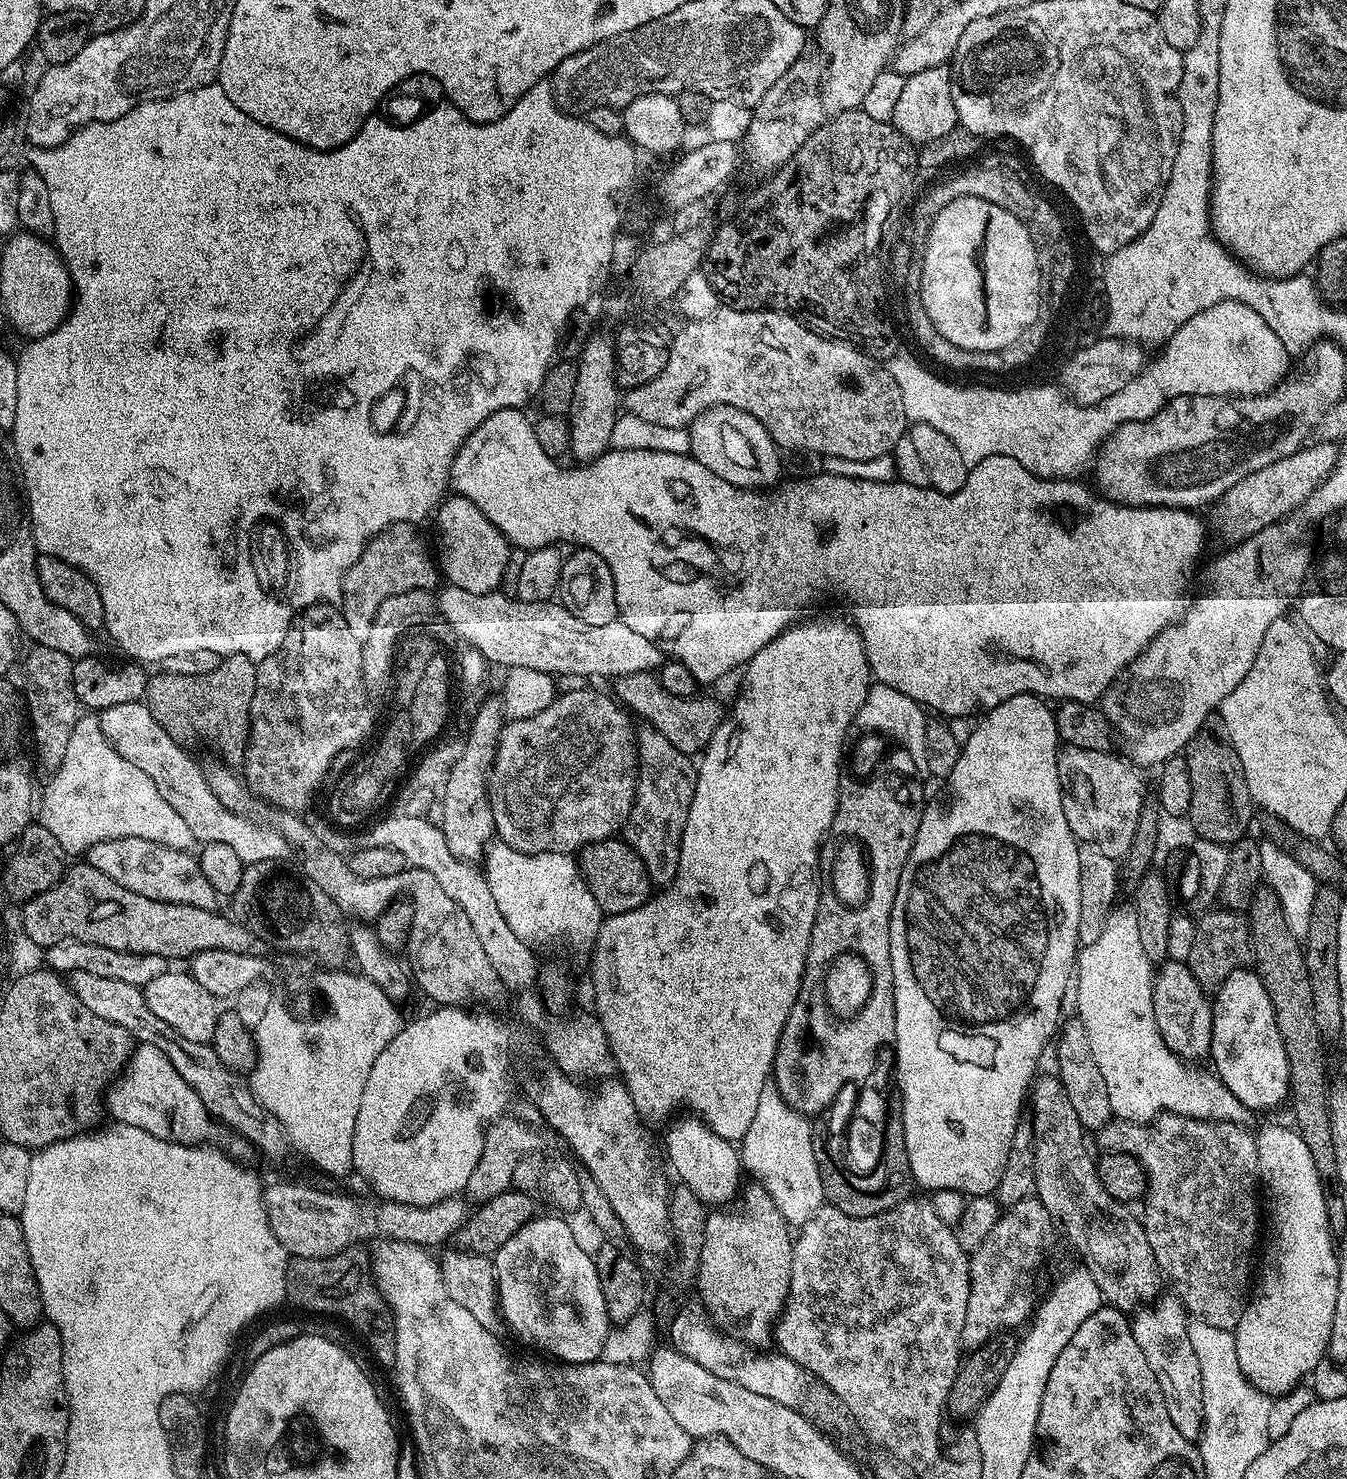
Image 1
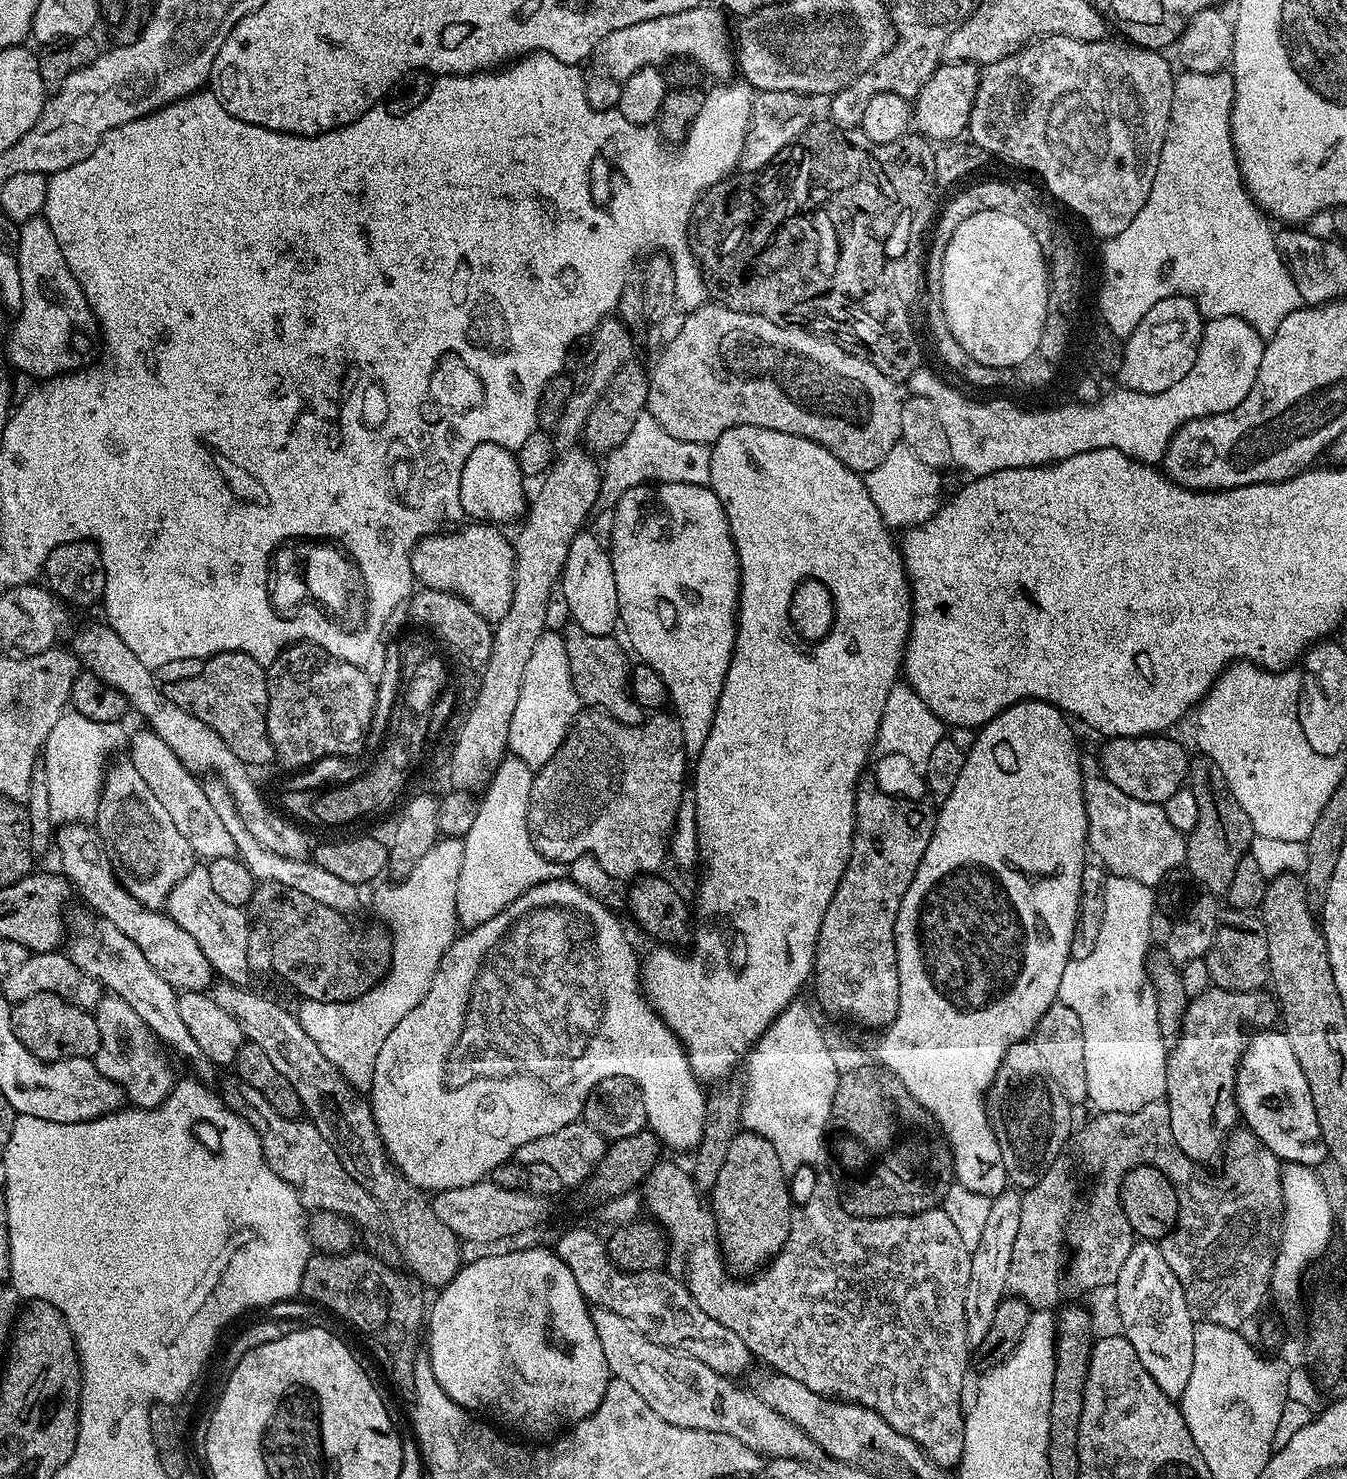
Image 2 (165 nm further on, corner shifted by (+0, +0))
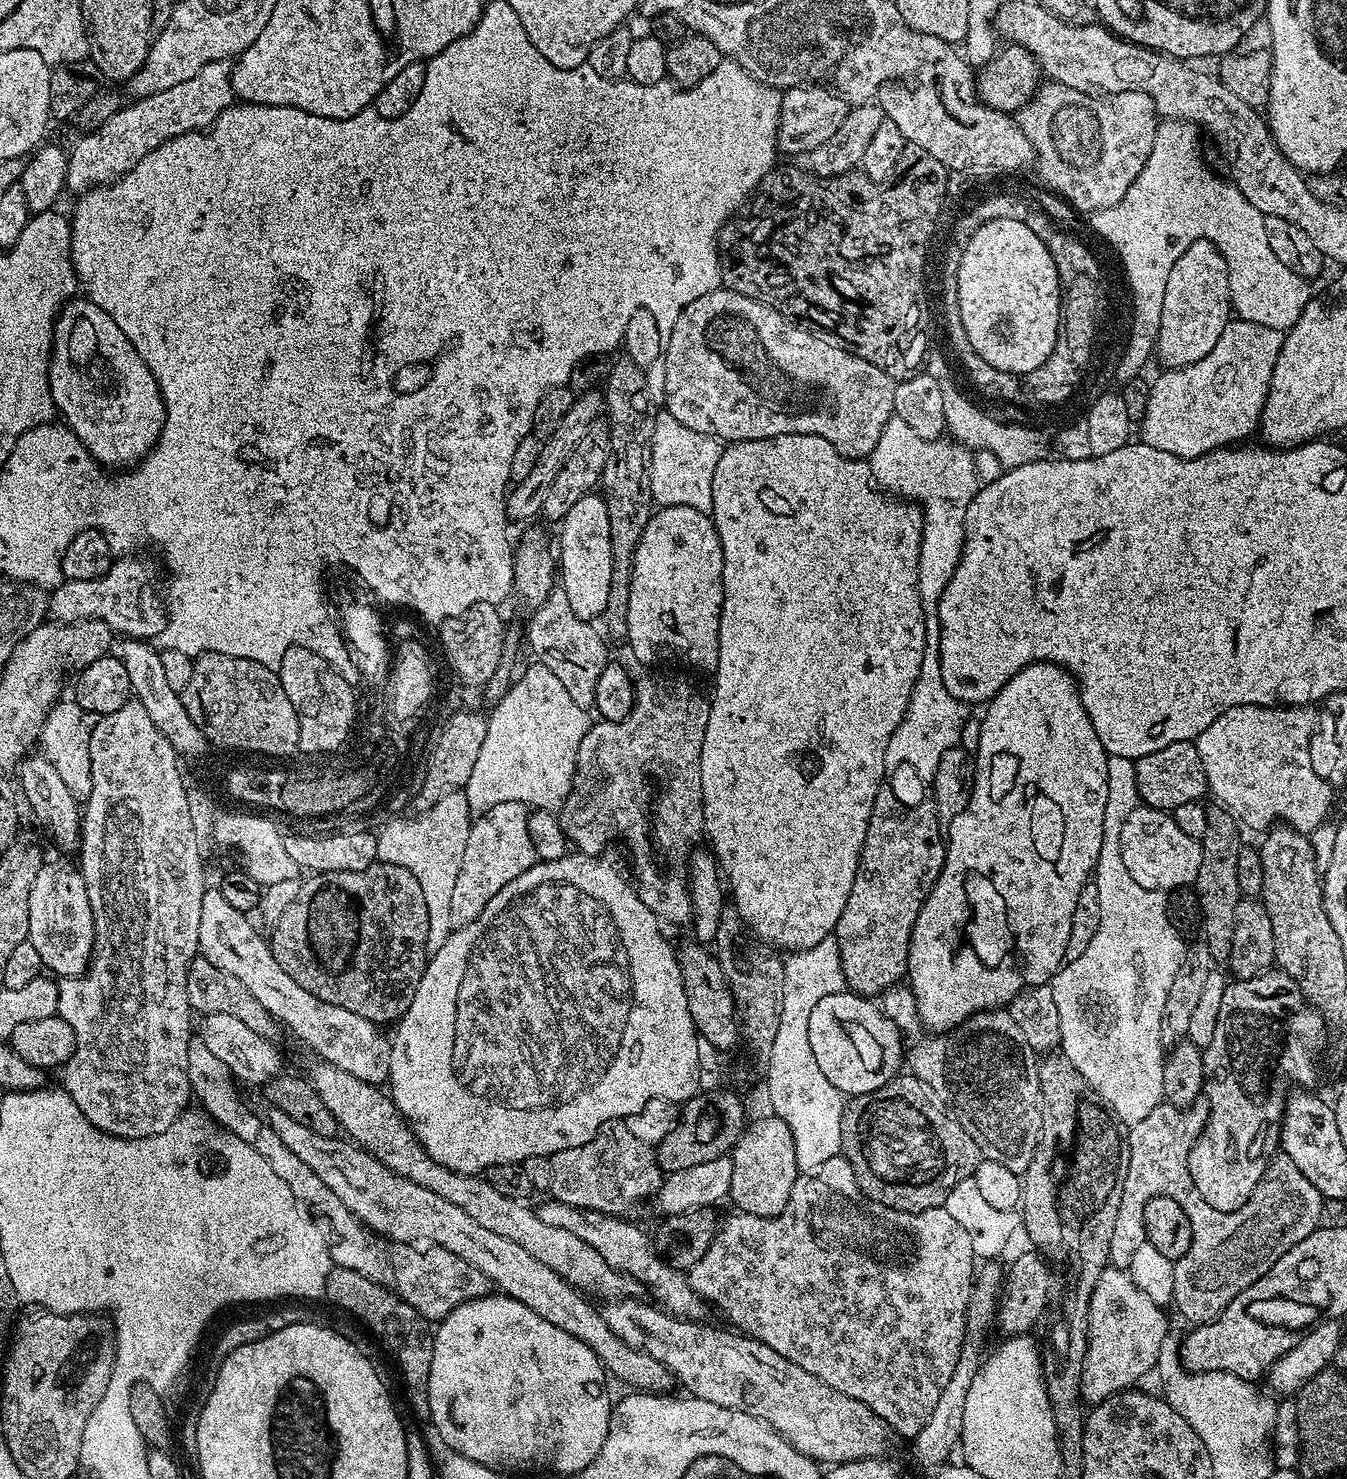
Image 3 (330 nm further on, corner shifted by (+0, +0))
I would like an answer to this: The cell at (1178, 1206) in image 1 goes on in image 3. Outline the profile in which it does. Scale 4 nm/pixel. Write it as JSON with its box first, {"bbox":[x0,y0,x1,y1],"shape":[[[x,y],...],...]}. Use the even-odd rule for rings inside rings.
{"bbox":[1172,1154,1326,1325],"shape":[[[1276,1154],[1272,1158],[1277,1163],[1274,1174],[1269,1181],[1260,1185],[1260,1192],[1253,1197],[1245,1211],[1236,1212],[1236,1216],[1216,1216],[1216,1212],[1212,1212],[1212,1220],[1192,1220],[1190,1250],[1186,1250],[1181,1260],[1174,1263],[1172,1295],[1174,1308],[1189,1320],[1189,1325],[1208,1324],[1218,1318],[1218,1314],[1222,1314],[1222,1310],[1226,1310],[1226,1306],[1230,1306],[1230,1302],[1234,1302],[1234,1298],[1246,1290],[1246,1286],[1254,1286],[1254,1282],[1258,1282],[1258,1278],[1262,1278],[1262,1274],[1266,1274],[1270,1266],[1274,1266],[1274,1262],[1278,1262],[1278,1258],[1290,1250],[1290,1246],[1298,1246],[1302,1238],[1321,1227],[1320,1215],[1326,1207],[1324,1195],[1314,1190],[1310,1178],[1306,1178],[1306,1174],[1302,1174],[1302,1170],[1298,1170],[1288,1156]]]}

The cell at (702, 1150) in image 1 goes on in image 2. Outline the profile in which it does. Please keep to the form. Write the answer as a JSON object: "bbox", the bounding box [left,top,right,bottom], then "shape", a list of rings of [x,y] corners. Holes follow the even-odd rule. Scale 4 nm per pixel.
{"bbox":[370,879,706,1193],"shape":[[[568,879],[547,880],[534,886],[477,928],[469,928],[457,935],[450,950],[444,952],[438,974],[434,974],[434,982],[430,982],[430,990],[426,990],[426,998],[422,998],[422,1002],[418,1002],[418,1006],[414,1006],[414,1010],[410,1010],[410,1014],[406,1014],[406,1018],[394,1026],[394,1030],[390,1030],[386,1042],[382,1042],[382,1050],[378,1050],[370,1093],[374,1122],[392,1165],[410,1182],[414,1182],[414,1186],[424,1189],[425,1193],[454,1190],[491,1177],[494,1169],[499,1164],[509,1163],[519,1148],[526,1146],[526,1142],[542,1138],[542,1134],[554,1134],[562,1130],[562,1126],[577,1123],[598,1086],[614,1074],[622,1074],[622,1078],[626,1079],[636,1076],[638,1086],[644,1090],[644,1099],[648,1101],[649,1125],[654,1126],[665,1149],[684,1152],[687,1148],[688,1151],[694,1150],[702,1142],[706,1122],[705,1089],[692,1073],[688,1055],[684,1053],[679,1038],[664,1025],[662,1018],[644,998],[638,952],[636,956],[619,918],[598,897],[591,896],[582,885]]]}

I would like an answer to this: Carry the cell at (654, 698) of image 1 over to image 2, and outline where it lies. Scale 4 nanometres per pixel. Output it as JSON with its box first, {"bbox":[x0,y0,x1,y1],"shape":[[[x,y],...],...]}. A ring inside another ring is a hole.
{"bbox":[563,626,646,725],"shape":[[[572,626],[563,633],[566,655],[570,662],[570,676],[574,682],[581,705],[592,710],[599,710],[612,716],[623,724],[641,725],[646,719],[646,710],[632,696],[628,689],[630,671],[629,653],[625,645],[616,641],[615,635],[599,636],[586,634],[582,629]]]}

